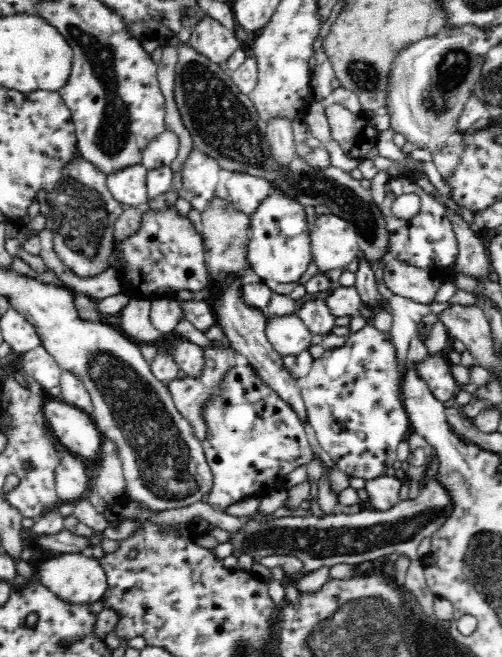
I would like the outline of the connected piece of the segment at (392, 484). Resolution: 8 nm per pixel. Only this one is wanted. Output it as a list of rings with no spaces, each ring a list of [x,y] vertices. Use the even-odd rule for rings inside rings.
[[[382,475],[381,477],[366,481],[364,490],[368,494],[368,504],[376,511],[383,511],[401,500],[399,492],[406,479],[398,479],[397,477]]]

